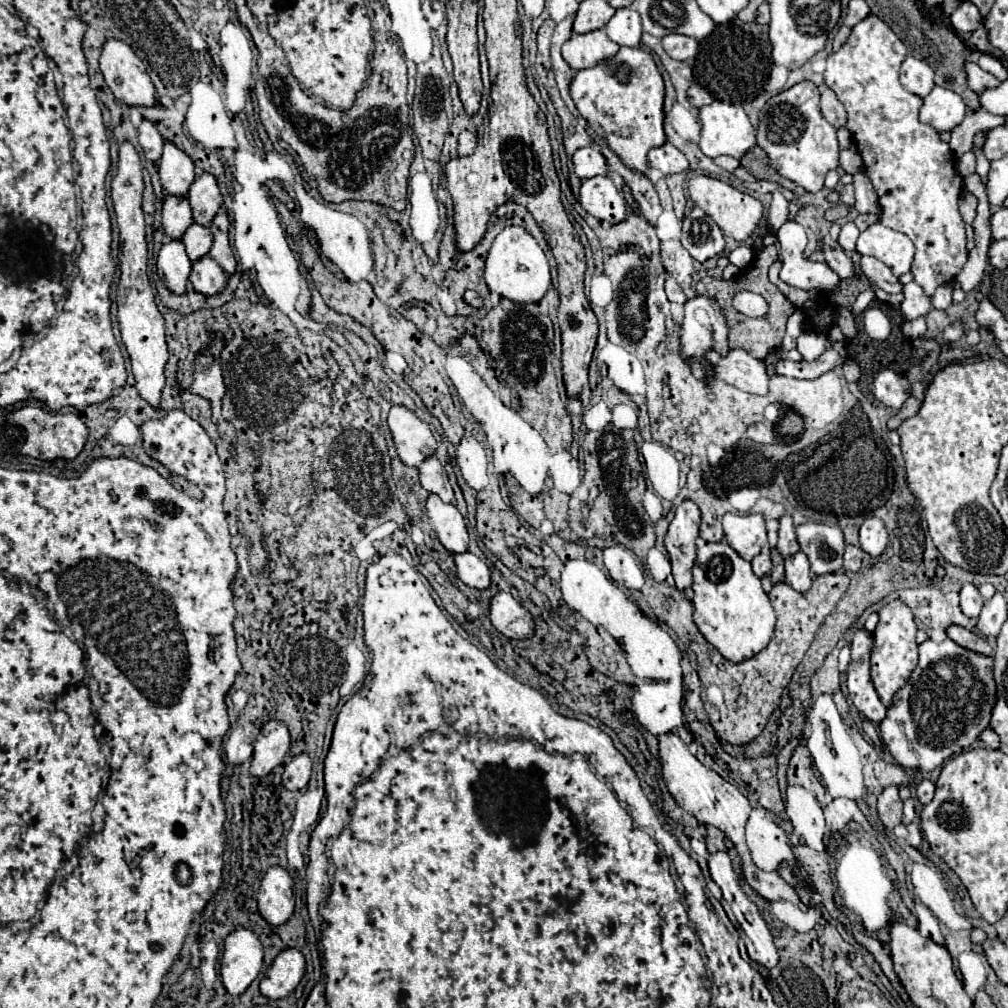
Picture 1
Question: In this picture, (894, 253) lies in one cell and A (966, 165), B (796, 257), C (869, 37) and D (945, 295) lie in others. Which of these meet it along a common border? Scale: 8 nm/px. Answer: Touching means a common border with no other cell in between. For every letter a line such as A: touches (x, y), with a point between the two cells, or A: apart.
A: apart
B: apart
C: touches (903, 234)
D: apart

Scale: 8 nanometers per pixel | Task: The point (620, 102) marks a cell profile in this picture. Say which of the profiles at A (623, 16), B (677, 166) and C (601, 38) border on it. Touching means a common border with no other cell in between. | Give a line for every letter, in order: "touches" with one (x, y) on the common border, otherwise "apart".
A: touches (630, 46)
B: touches (652, 148)
C: touches (599, 63)

